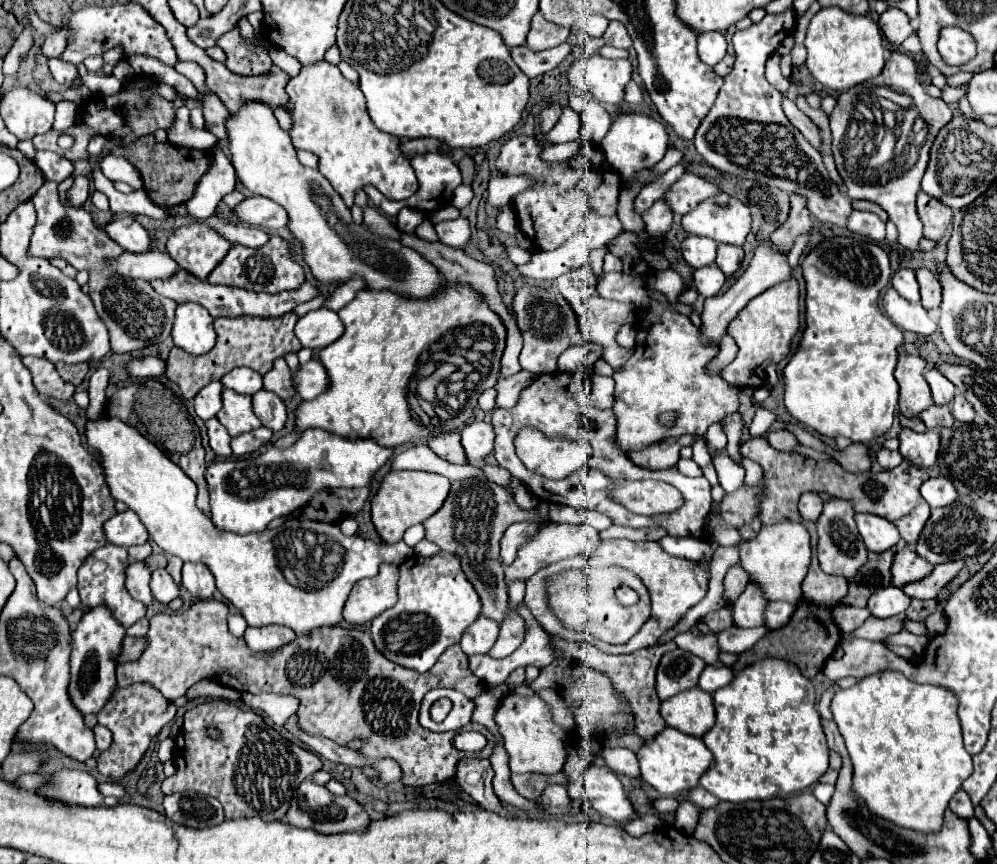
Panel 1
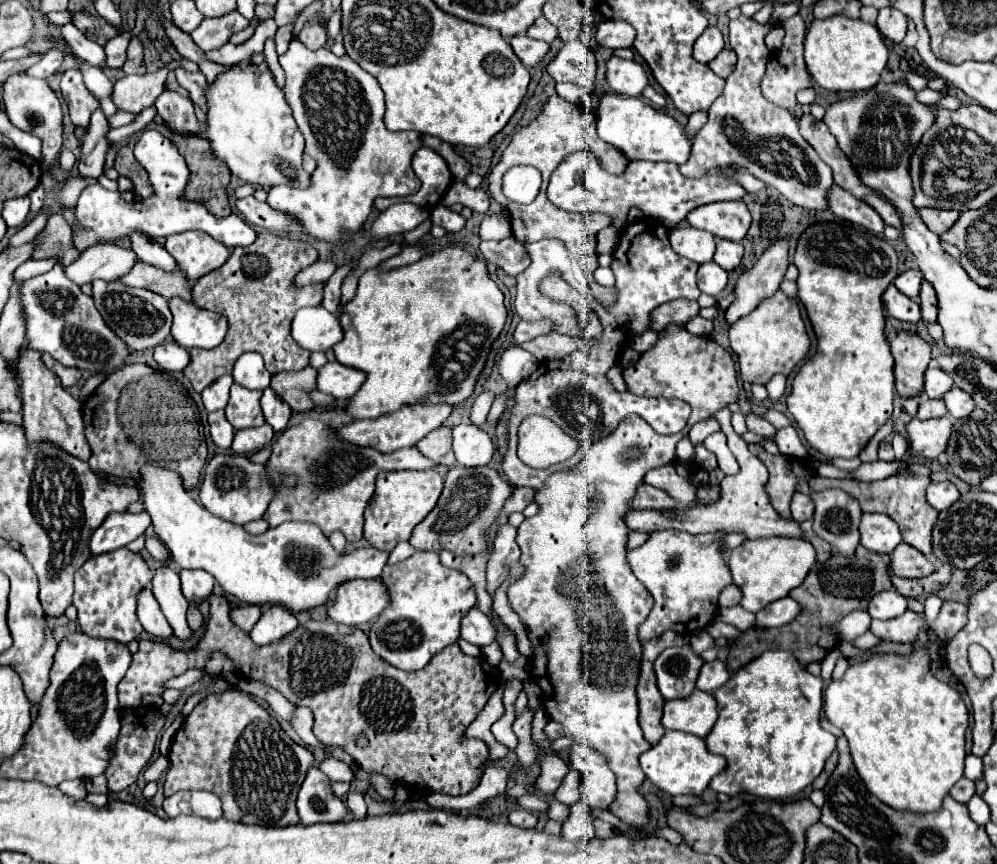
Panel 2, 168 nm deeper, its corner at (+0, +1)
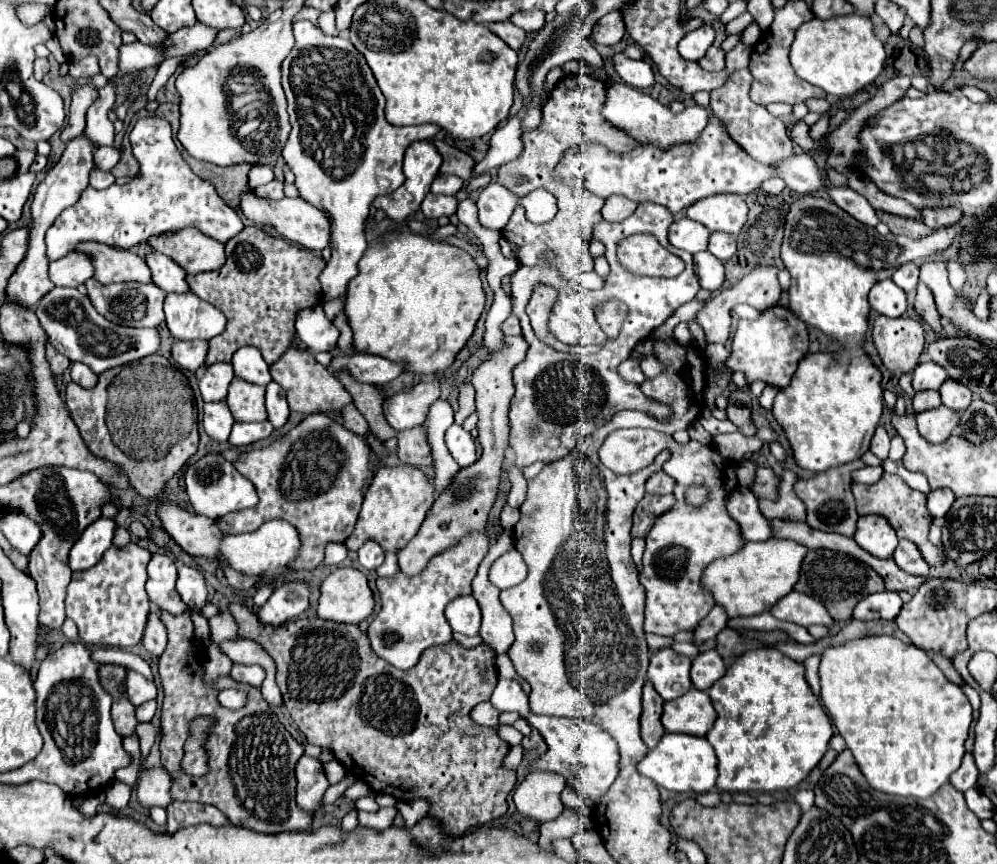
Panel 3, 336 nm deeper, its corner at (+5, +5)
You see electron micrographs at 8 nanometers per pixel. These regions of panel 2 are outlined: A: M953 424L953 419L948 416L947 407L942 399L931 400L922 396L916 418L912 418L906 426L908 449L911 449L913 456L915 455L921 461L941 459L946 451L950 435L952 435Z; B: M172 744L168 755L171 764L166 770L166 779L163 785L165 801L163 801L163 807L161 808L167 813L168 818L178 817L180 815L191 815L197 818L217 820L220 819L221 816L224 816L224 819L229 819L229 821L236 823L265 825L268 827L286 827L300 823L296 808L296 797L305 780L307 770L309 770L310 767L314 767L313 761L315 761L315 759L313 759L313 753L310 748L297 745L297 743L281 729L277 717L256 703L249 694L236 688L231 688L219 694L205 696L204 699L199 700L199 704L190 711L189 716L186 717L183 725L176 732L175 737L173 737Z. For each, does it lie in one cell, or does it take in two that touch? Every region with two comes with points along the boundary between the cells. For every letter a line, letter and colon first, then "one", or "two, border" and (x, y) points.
A: two, border (947, 416), (928, 418), (926, 420), (916, 418)
B: two, border (165, 797), (182, 789), (210, 790), (218, 796), (223, 815)

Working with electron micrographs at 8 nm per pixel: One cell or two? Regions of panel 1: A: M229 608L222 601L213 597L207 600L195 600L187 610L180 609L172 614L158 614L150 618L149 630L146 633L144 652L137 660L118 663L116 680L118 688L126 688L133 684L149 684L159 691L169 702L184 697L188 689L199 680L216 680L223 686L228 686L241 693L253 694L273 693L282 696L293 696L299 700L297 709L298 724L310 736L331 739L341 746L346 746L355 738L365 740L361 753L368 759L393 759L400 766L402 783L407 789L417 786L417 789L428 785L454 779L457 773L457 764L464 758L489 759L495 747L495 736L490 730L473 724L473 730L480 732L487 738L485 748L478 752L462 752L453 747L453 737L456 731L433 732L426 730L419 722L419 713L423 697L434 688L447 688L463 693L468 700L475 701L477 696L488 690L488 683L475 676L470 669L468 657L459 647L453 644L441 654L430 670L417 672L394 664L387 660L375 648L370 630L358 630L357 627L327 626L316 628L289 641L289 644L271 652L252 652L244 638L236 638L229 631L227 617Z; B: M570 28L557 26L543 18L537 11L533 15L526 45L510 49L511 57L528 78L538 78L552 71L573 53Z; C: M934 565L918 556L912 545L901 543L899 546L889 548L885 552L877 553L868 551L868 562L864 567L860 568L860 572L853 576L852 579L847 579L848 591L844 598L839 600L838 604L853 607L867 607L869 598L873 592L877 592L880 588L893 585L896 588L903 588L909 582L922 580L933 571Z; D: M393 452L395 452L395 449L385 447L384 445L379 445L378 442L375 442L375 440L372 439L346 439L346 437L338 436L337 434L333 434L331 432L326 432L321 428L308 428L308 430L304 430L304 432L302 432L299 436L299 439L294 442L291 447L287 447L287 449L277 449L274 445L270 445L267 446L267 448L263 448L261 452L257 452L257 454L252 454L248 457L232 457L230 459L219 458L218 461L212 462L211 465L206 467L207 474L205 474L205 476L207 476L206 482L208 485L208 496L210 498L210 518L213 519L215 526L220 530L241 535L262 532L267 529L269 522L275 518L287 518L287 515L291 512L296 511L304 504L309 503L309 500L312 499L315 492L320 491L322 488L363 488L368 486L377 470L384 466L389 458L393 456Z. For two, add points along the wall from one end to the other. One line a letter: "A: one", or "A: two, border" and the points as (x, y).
A: one
B: two, border (568, 42), (539, 50), (533, 50), (525, 45)
C: two, border (897, 547), (890, 566), (892, 584)
D: one

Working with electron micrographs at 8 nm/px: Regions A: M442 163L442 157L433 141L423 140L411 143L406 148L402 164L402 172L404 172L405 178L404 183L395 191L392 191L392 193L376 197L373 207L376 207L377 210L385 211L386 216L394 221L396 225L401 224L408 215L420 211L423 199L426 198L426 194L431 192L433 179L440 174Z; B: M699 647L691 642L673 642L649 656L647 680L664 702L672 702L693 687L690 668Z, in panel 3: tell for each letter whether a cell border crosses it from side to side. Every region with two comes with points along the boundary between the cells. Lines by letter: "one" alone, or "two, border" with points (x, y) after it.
A: one
B: two, border (668, 647), (680, 654), (684, 654), (691, 660)

